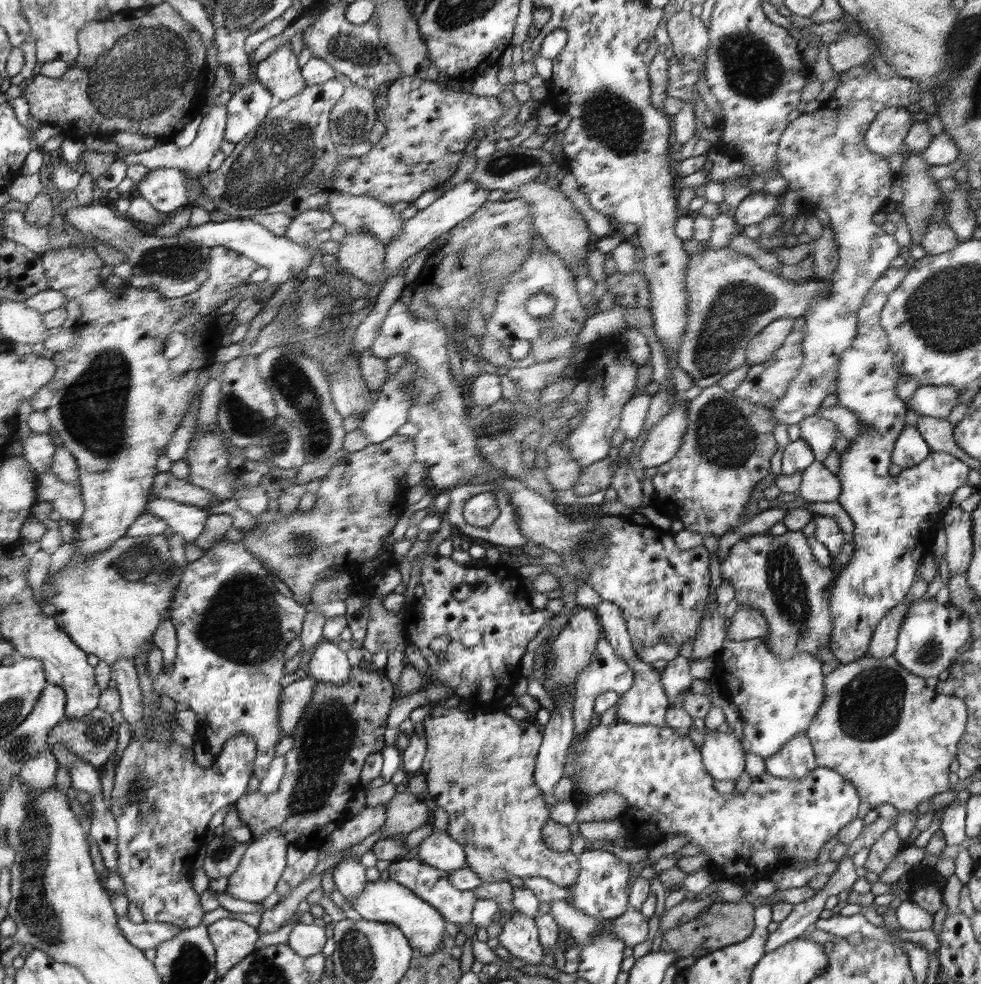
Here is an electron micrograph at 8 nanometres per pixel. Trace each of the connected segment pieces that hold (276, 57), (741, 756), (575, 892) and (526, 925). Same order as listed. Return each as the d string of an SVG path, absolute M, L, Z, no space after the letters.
M289 42L260 61L254 76L269 89L276 102L286 102L300 94L307 85L297 62L298 58L292 52Z
M731 731L727 733L705 732L705 741L700 749L702 762L708 774L716 780L734 780L738 782L740 774L745 771L745 750L741 740Z
M590 849L578 854L577 860L580 864L580 874L578 880L568 886L570 896L565 900L586 917L596 921L610 921L624 915L629 908L628 881L632 872L630 864L616 858L612 852Z
M514 910L504 921L503 929L498 930L499 943L511 956L524 960L526 965L540 966L546 949L540 944L536 920Z

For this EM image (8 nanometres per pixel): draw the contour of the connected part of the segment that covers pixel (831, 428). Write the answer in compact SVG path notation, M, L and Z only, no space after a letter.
M815 415L802 420L802 423L798 425L801 431L800 440L810 445L815 460L824 462L826 457L834 451L834 444L840 435L834 422Z

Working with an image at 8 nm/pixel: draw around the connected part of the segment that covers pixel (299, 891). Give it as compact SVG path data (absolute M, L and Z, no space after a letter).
M322 874L313 875L298 887L293 888L286 897L281 898L276 906L266 910L262 914L260 925L257 926L258 932L262 932L262 934L264 934L264 932L274 934L279 931L282 926L288 924L292 918L296 917L300 902L306 900L310 893L321 887L321 881Z

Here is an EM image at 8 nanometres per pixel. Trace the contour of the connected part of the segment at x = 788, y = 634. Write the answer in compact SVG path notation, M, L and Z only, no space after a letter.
M787 530L783 535L772 535L770 532L753 534L734 543L729 549L730 552L720 562L723 580L728 580L734 587L739 605L751 604L766 619L768 632L761 639L766 641L767 647L780 660L786 660L801 652L818 656L819 659L821 646L829 647L832 637L833 620L829 608L834 572L818 564L804 533Z

